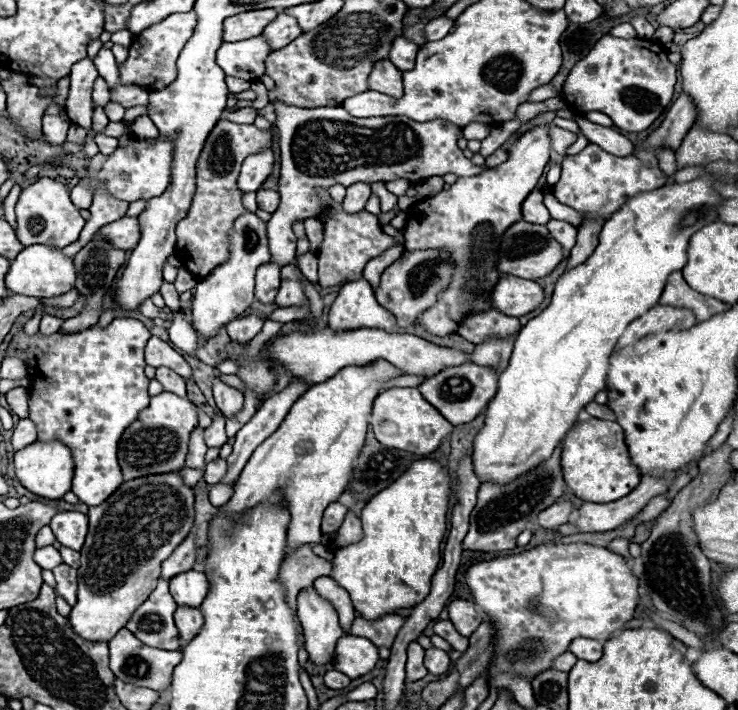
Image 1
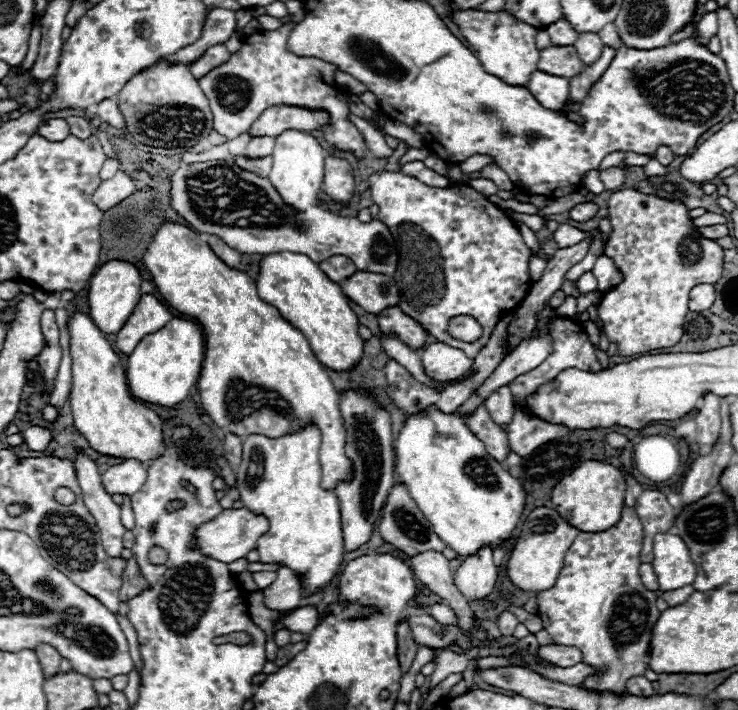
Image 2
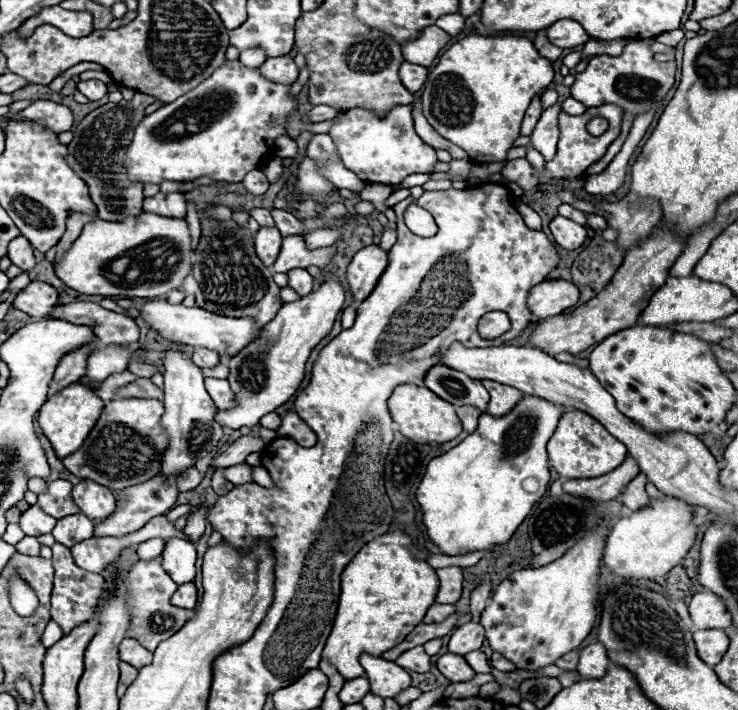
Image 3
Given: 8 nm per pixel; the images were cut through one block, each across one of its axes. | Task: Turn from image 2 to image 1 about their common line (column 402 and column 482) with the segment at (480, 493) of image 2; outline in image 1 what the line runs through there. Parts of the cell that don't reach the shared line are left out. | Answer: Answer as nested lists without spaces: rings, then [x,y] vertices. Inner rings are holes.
[[[710,174],[710,178],[668,184],[630,198],[602,226],[598,236],[600,244],[594,254],[558,278],[550,306],[518,332],[508,368],[498,376],[498,392],[486,408],[484,426],[474,436],[472,468],[480,482],[510,482],[510,478],[534,470],[544,462],[544,458],[548,458],[548,454],[552,454],[552,450],[556,450],[562,436],[574,426],[586,404],[604,390],[608,356],[612,354],[616,340],[630,322],[658,304],[668,276],[686,266],[690,236],[718,220],[716,210],[722,196],[714,192],[712,180],[720,178]]]

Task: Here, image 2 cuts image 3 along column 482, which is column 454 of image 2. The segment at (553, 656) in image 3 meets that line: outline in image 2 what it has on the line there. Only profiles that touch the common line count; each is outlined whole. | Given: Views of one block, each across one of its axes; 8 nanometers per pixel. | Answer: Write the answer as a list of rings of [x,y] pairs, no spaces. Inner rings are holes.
[[[444,602],[432,604],[432,606],[428,608],[428,612],[430,612],[432,618],[436,618],[436,622],[440,622],[442,626],[458,626],[456,612],[454,612],[448,604],[444,604]]]

